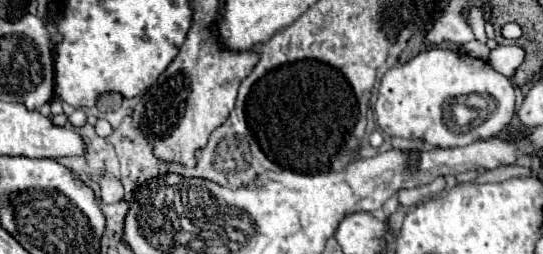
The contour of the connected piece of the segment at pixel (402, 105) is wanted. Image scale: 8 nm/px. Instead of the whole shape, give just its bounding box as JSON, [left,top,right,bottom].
[375,48,515,148]

